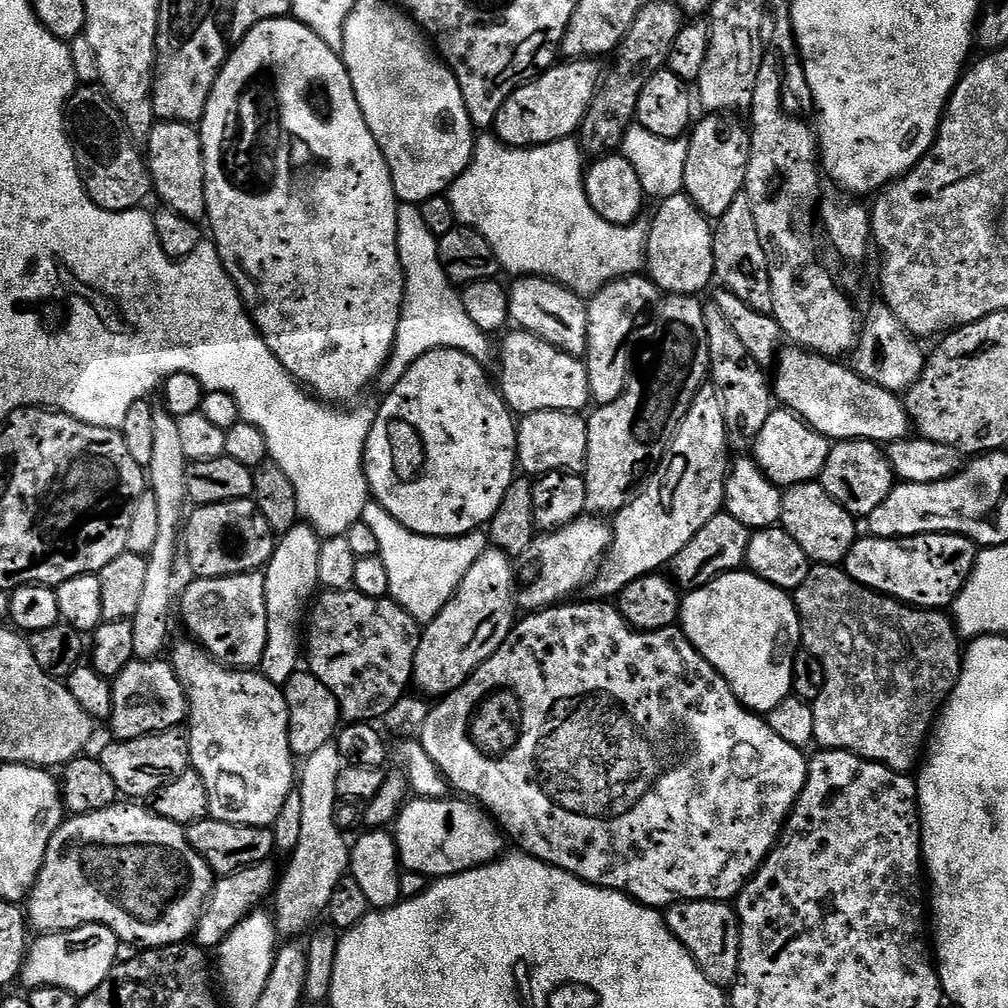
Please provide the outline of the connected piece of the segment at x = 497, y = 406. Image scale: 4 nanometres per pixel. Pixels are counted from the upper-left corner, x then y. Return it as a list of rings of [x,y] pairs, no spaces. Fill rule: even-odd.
[[[439,348],[433,352],[427,352],[422,358],[418,358],[406,370],[406,374],[392,391],[383,397],[384,401],[376,408],[376,417],[370,430],[370,438],[366,438],[364,447],[364,473],[368,479],[368,491],[371,499],[380,504],[393,518],[406,530],[423,536],[465,536],[471,532],[483,529],[492,523],[498,506],[502,506],[502,498],[506,498],[506,490],[510,490],[513,480],[518,476],[518,457],[516,455],[516,426],[514,413],[504,401],[504,397],[488,381],[485,365],[479,364],[474,358],[470,358],[465,352]]]

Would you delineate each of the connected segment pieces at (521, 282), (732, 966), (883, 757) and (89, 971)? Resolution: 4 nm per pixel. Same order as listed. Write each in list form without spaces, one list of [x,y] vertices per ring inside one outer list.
[[[522,276],[519,277],[515,281],[516,285],[511,285],[508,301],[510,302],[510,320],[513,325],[517,329],[523,330],[525,332],[532,332],[538,338],[542,338],[546,342],[550,342],[554,347],[558,350],[562,350],[566,354],[570,354],[571,356],[579,356],[583,357],[585,353],[588,351],[588,306],[587,303],[581,297],[577,296],[576,293],[569,290],[566,286],[562,286],[558,282],[554,282],[553,280],[547,280],[546,278],[542,278],[541,276]]]
[[[682,900],[668,905],[663,913],[670,934],[686,946],[696,965],[714,986],[728,990],[736,983],[740,961],[740,917],[735,907],[723,900]]]
[[[834,564],[815,565],[810,570],[810,574],[806,574],[806,582],[802,582],[802,586],[794,589],[794,599],[800,615],[800,638],[803,647],[810,654],[814,654],[814,658],[818,658],[818,662],[822,662],[824,667],[822,694],[818,694],[818,698],[811,701],[814,710],[815,743],[820,744],[819,747],[824,750],[852,752],[864,760],[873,760],[875,764],[885,764],[886,767],[895,772],[911,773],[921,759],[921,749],[925,747],[934,727],[938,710],[944,707],[944,702],[951,694],[956,679],[960,677],[962,667],[962,644],[960,648],[960,643],[962,640],[956,631],[953,617],[940,610],[913,608],[911,604],[904,604],[900,600],[895,600],[893,596],[884,596],[880,592],[870,590],[866,586],[854,582],[854,578],[847,576],[843,567]]]
[[[87,924],[69,932],[40,934],[31,941],[27,949],[19,979],[24,980],[25,989],[28,990],[58,986],[62,990],[70,990],[78,998],[83,998],[102,986],[102,982],[116,967],[116,955],[120,951],[120,939],[101,924]]]

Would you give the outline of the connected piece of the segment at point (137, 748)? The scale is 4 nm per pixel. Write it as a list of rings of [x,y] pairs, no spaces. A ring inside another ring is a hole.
[[[183,727],[111,743],[98,753],[98,759],[114,780],[117,793],[124,798],[151,798],[162,786],[174,782],[174,778],[182,778],[190,766],[188,733]]]

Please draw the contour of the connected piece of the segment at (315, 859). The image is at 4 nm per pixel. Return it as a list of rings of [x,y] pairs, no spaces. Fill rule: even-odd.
[[[328,743],[314,753],[303,757],[298,768],[298,795],[302,798],[302,834],[298,846],[290,853],[292,860],[284,877],[279,877],[276,892],[276,930],[281,937],[296,938],[299,932],[307,933],[317,923],[316,919],[327,913],[328,904],[340,880],[350,872],[350,844],[345,833],[333,822],[338,797],[338,774],[346,767],[338,746]],[[280,884],[280,889],[279,888]],[[309,927],[309,928],[308,928]],[[308,928],[308,929],[307,929]]]

